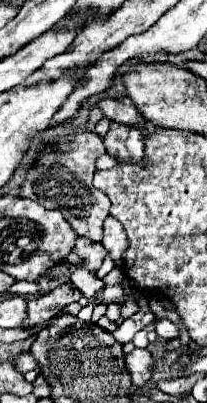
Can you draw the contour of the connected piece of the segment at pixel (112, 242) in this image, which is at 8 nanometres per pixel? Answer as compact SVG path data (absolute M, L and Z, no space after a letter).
M108 216L106 222L104 222L104 240L102 240L102 246L106 248L110 258L116 262L116 266L122 266L120 260L122 260L124 250L128 248L128 238L126 238L126 232L124 232L122 224L116 222L112 216Z

